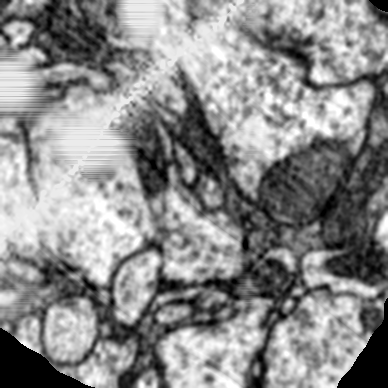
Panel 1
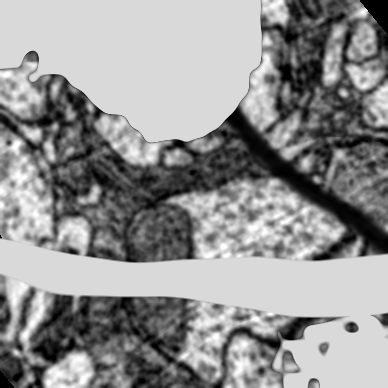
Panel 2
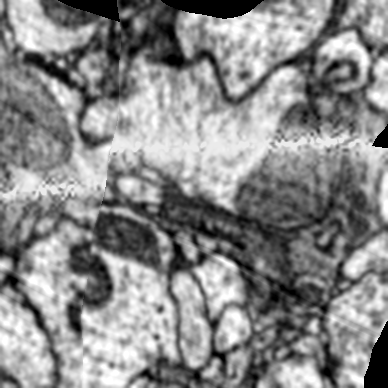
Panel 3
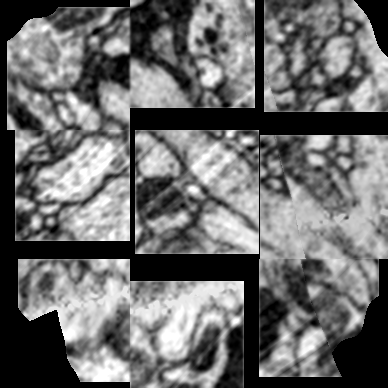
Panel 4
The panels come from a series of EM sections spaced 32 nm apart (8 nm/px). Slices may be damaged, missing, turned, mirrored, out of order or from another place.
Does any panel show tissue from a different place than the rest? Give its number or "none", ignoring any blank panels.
4

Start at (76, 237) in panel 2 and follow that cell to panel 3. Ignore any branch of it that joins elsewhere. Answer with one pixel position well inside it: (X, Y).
(380, 255)

